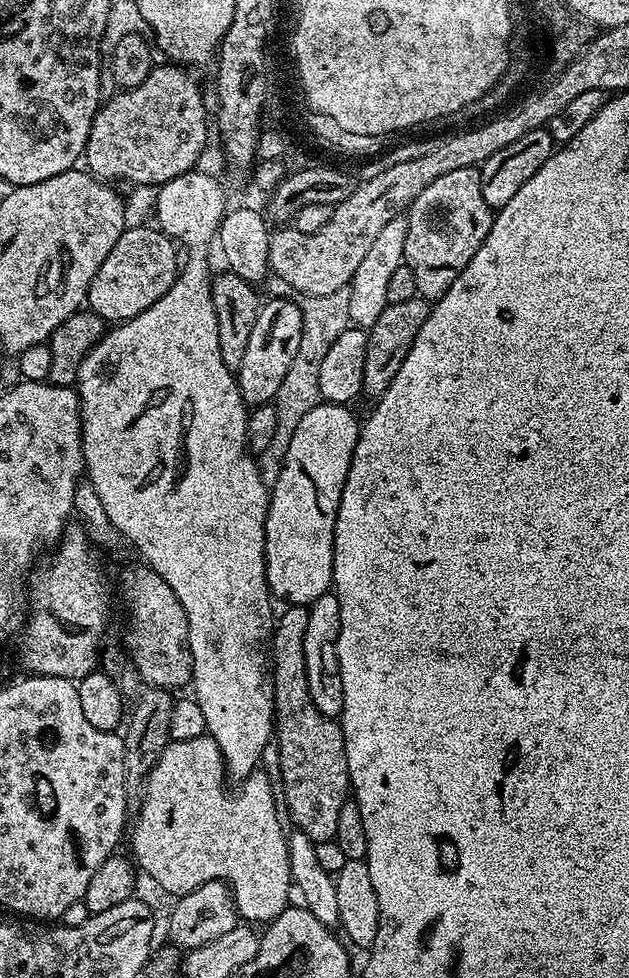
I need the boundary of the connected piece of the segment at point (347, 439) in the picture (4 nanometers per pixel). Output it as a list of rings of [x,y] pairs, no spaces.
[[[321,402],[293,432],[282,474],[274,477],[264,523],[264,561],[268,591],[288,606],[310,606],[332,588],[334,526],[342,486],[354,458],[360,424],[351,407]]]

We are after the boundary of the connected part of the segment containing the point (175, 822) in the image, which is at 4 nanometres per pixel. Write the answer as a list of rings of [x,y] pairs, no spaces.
[[[205,734],[169,742],[142,785],[140,813],[136,821],[130,824],[130,856],[143,875],[145,872],[162,891],[173,892],[173,897],[182,897],[211,880],[223,880],[232,891],[237,913],[245,921],[271,922],[289,907],[288,891],[291,893],[294,888],[288,857],[288,836],[276,813],[278,796],[272,793],[272,784],[263,770],[253,772],[243,781],[237,796],[231,796],[224,789],[224,780],[226,769],[222,750],[218,750],[218,742],[214,742],[212,736]]]

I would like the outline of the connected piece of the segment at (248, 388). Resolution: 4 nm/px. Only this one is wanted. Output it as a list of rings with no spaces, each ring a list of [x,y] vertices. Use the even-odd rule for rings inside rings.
[[[272,298],[256,315],[254,330],[250,330],[250,342],[246,342],[246,354],[242,354],[240,367],[235,369],[236,385],[245,405],[271,404],[282,386],[282,378],[290,370],[298,344],[302,339],[303,316],[295,299]]]

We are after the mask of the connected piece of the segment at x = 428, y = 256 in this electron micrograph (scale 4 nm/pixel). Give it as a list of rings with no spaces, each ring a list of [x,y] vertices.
[[[463,168],[434,178],[434,182],[430,182],[406,209],[406,219],[404,263],[414,270],[417,293],[425,300],[435,302],[450,290],[454,278],[462,274],[478,246],[482,246],[486,234],[490,234],[494,209],[486,206],[486,198],[482,198],[479,171]]]

